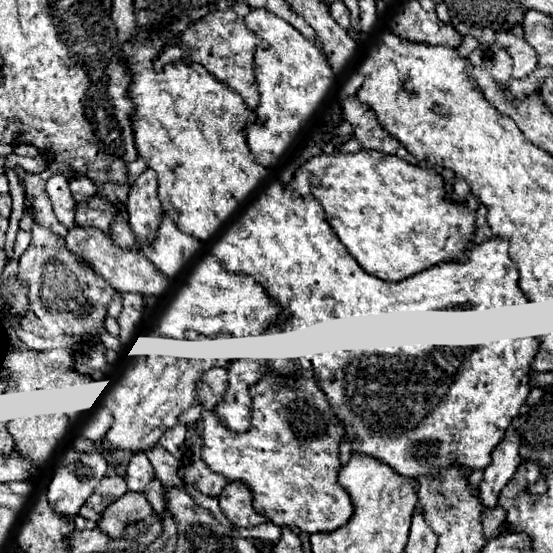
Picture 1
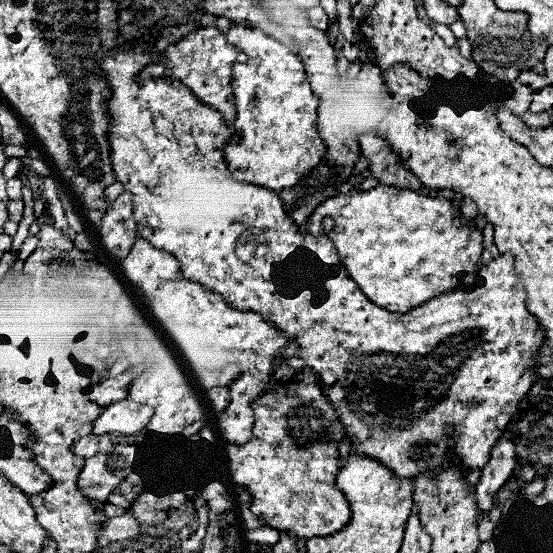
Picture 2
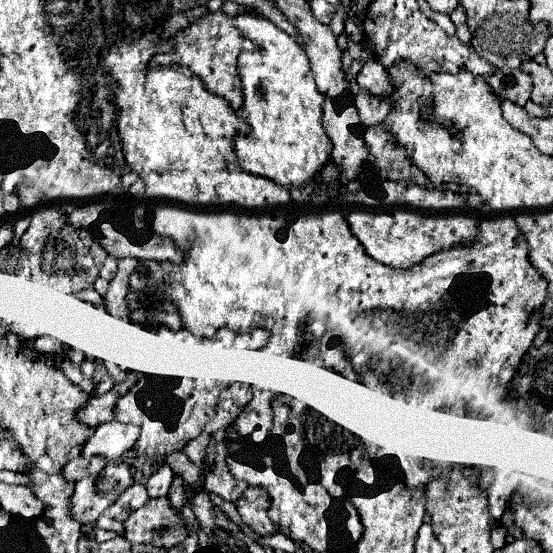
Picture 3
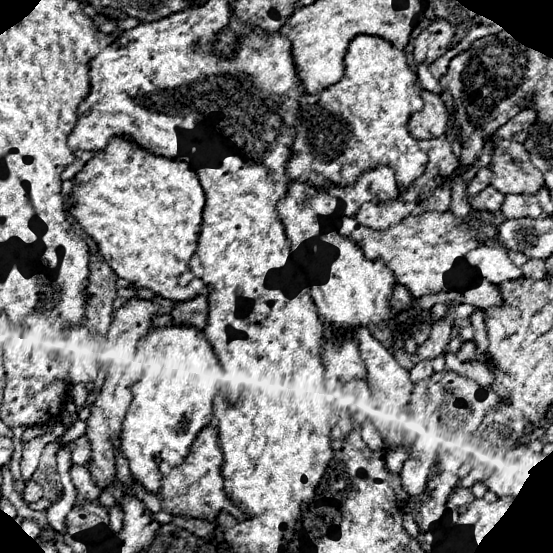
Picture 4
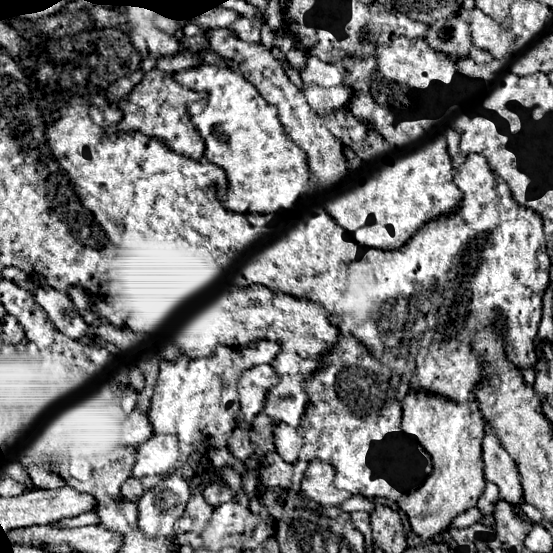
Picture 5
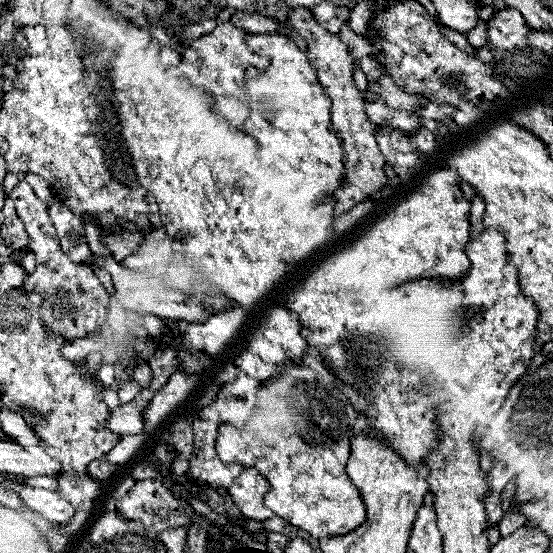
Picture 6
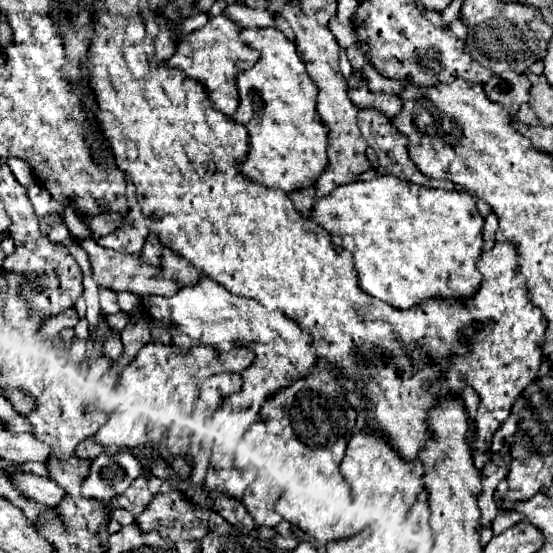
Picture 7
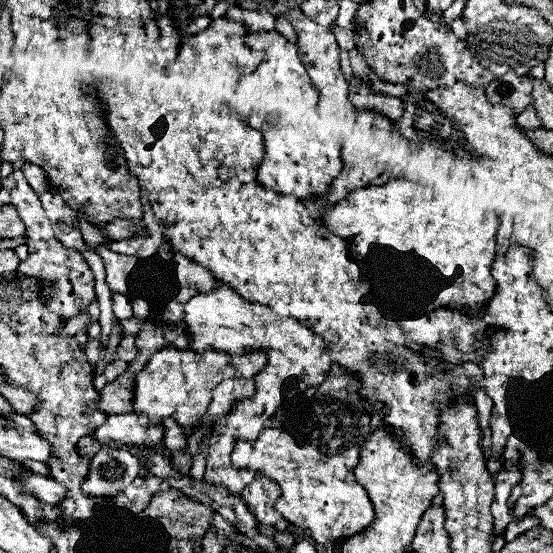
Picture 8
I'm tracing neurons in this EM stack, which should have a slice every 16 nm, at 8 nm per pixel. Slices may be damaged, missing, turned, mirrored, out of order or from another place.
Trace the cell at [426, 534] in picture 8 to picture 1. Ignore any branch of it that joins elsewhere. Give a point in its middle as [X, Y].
[420, 550]

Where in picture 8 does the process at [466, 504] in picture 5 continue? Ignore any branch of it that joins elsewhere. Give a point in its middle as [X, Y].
[401, 490]

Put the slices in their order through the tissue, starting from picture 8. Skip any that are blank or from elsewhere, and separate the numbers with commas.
8, 7, 6, 5, 4, 3, 2, 1

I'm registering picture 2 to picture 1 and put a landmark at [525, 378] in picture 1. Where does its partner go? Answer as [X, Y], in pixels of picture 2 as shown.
[527, 372]

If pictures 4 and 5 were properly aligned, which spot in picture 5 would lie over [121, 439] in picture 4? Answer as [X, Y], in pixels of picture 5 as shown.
[238, 73]

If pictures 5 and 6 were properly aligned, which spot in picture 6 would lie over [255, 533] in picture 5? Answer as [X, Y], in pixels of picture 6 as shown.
[168, 517]

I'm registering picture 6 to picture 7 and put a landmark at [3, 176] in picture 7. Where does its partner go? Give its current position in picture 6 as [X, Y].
[22, 192]

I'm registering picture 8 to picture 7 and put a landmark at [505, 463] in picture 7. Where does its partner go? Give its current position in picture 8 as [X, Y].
[518, 468]

